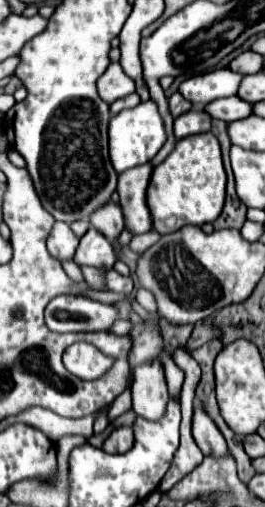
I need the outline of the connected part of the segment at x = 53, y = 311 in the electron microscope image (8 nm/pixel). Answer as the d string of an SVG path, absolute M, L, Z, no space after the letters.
M57 295L45 309L45 323L51 331L107 331L117 319L113 305L91 299Z

